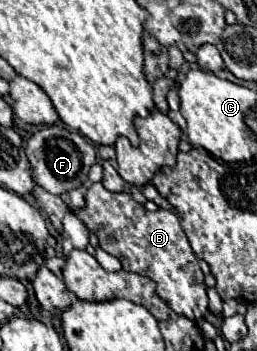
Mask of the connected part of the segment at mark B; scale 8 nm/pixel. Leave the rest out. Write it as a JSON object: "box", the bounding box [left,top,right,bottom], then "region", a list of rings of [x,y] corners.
{"box":[76,187,208,319],"region":[[[90,187],[86,195],[86,207],[76,211],[88,229],[94,229],[100,247],[114,255],[124,269],[140,273],[156,281],[160,297],[182,317],[202,319],[208,313],[208,297],[202,269],[190,243],[180,227],[180,219],[166,209],[154,213],[134,201],[128,193],[112,193],[104,187]]]}

